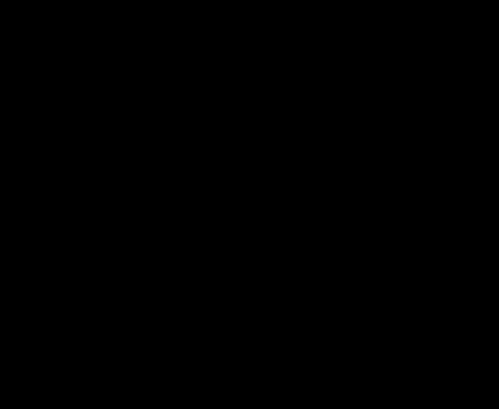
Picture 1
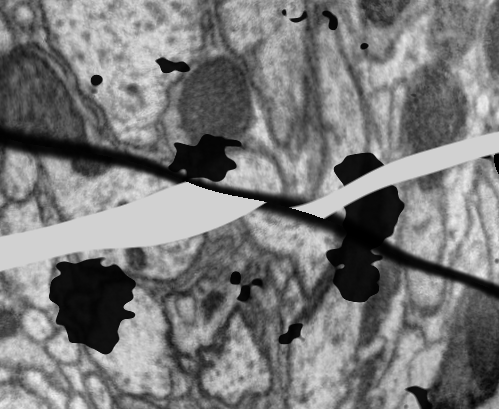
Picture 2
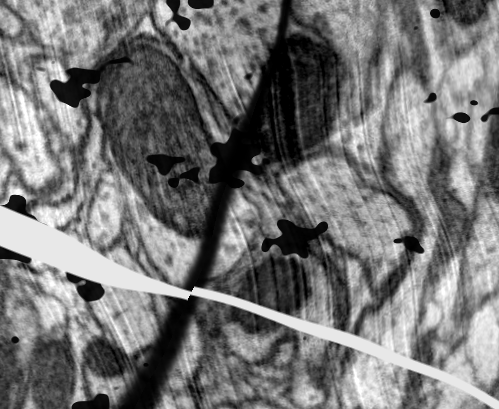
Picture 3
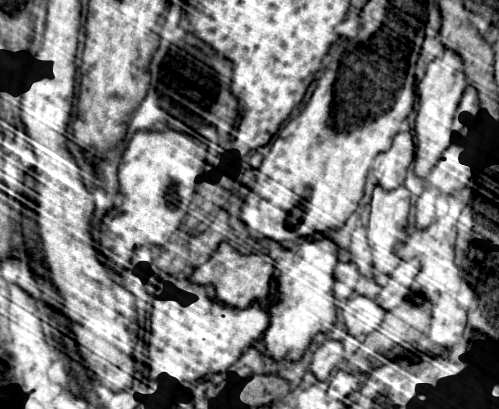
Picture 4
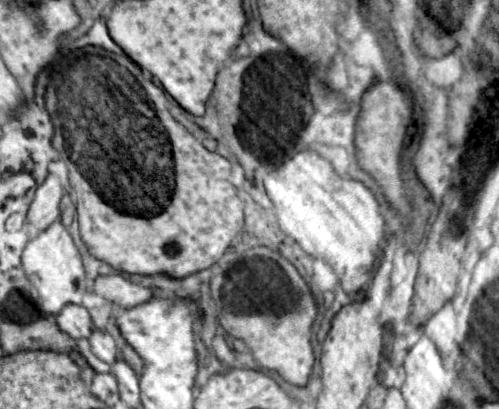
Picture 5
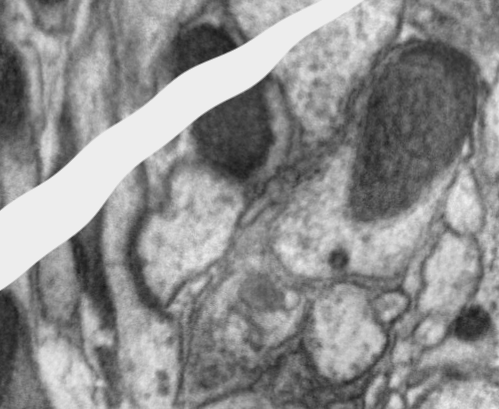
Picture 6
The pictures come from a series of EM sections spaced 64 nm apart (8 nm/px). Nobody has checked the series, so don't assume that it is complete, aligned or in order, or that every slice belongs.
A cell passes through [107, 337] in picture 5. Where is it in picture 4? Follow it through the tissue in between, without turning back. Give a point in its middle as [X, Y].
[361, 316]

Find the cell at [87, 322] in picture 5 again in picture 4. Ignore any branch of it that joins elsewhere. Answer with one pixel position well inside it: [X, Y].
[392, 294]

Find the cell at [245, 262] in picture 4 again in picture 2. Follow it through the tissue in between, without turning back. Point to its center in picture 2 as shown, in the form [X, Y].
[216, 305]

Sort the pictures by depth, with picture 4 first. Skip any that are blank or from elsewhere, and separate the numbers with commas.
4, 2, 6, 3, 5

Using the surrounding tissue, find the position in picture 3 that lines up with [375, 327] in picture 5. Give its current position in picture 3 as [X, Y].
[407, 343]

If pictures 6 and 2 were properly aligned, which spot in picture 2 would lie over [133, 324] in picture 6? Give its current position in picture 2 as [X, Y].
[341, 328]

